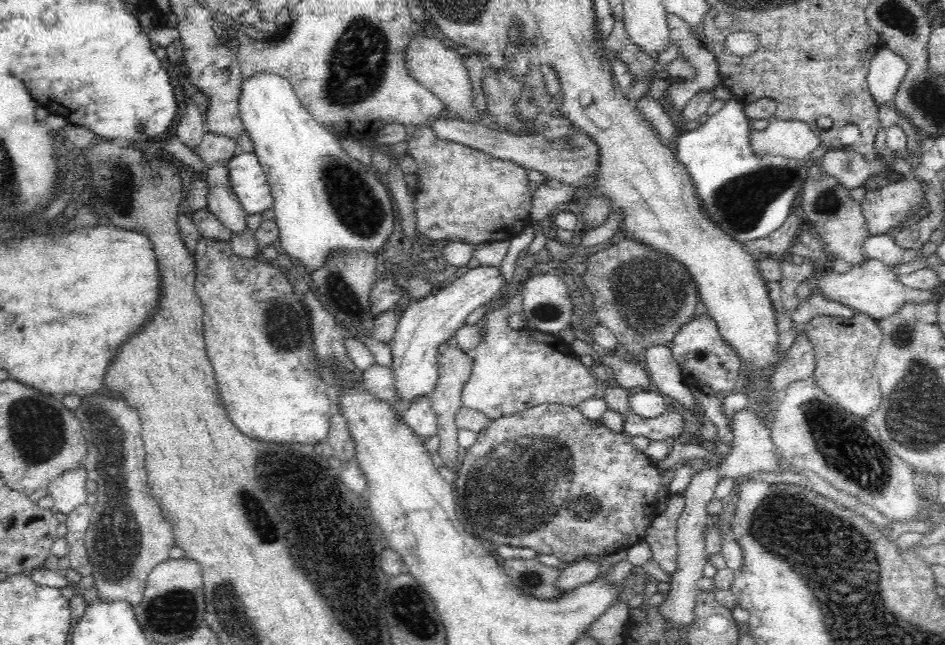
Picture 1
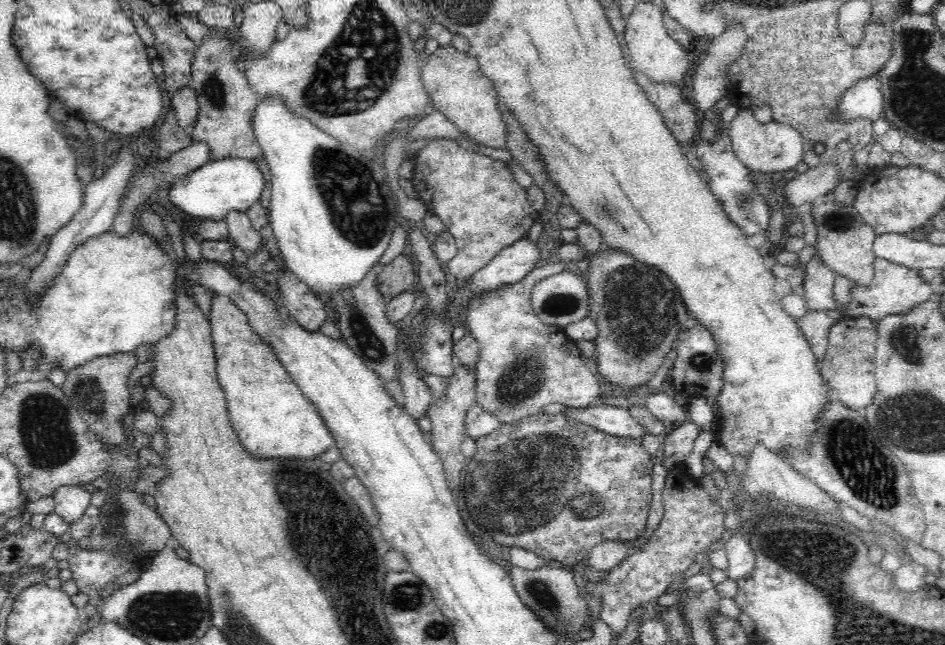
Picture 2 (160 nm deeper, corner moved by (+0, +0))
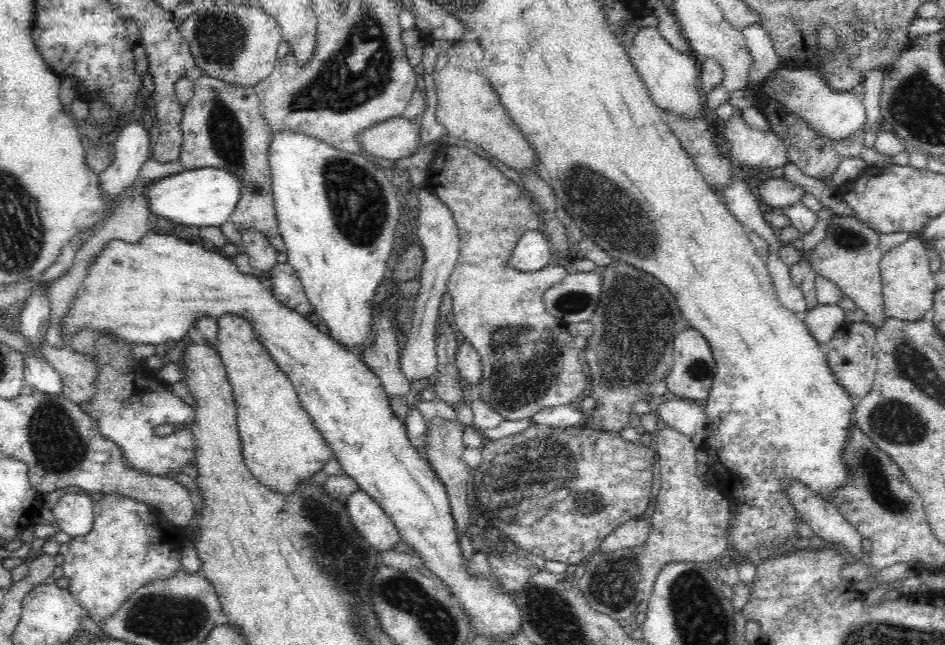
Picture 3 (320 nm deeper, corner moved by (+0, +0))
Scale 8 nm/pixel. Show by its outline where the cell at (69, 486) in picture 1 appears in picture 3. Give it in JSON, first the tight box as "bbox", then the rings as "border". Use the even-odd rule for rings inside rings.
{"bbox":[53,494,94,537],"border":[[[66,494],[53,507],[54,521],[70,537],[84,536],[93,528],[94,500],[90,495]]]}

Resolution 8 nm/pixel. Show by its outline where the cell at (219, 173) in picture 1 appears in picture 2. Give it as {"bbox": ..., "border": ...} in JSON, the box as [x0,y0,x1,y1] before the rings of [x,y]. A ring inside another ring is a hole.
{"bbox":[226,212,262,258],"border":[[[230,212],[226,215],[228,238],[234,247],[240,247],[250,258],[262,246],[262,237],[250,222],[248,215],[241,212]]]}

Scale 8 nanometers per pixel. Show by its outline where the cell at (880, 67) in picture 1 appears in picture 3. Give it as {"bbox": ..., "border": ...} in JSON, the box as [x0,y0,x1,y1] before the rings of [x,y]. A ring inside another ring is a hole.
{"bbox":[777,68,866,141],"border":[[[810,68],[779,70],[781,76],[789,79],[795,91],[791,95],[777,95],[784,109],[798,115],[811,130],[815,130],[824,141],[844,141],[863,128],[866,112],[862,106],[862,96],[853,93],[838,93],[824,86],[819,72]]]}

